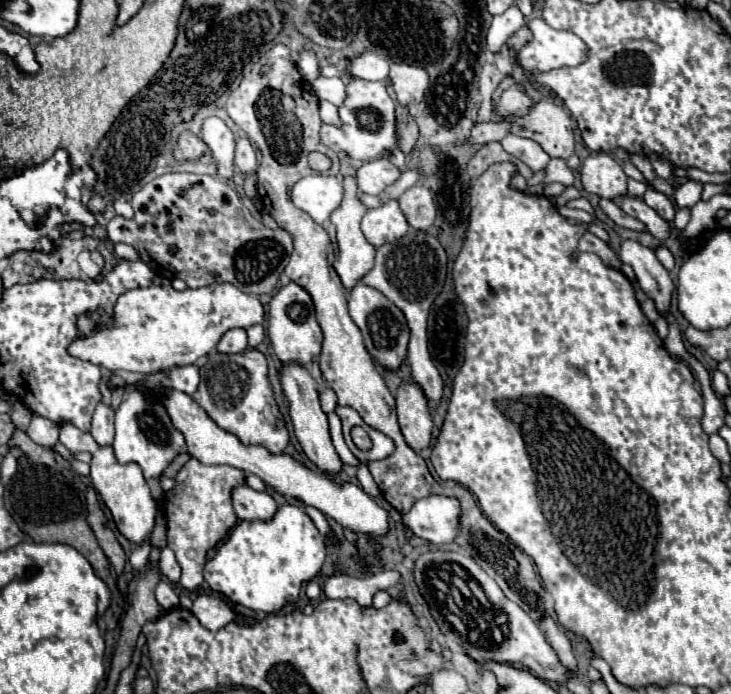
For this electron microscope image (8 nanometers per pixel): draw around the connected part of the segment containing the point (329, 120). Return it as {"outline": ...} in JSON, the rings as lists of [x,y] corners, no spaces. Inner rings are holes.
{"outline":[[[321,102],[321,120],[325,124],[339,124],[339,114],[337,106],[331,102]]]}

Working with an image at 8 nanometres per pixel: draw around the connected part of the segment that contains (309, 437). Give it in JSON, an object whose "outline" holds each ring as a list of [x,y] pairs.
{"outline":[[[281,364],[279,366],[279,380],[281,380],[281,388],[283,394],[289,402],[289,414],[291,414],[291,422],[293,422],[293,430],[295,436],[303,448],[303,452],[307,454],[307,458],[321,470],[321,472],[329,472],[329,474],[337,474],[341,470],[341,460],[331,444],[329,438],[329,424],[327,424],[327,416],[319,406],[319,392],[317,392],[317,382],[311,378],[311,374],[307,372],[305,366],[301,364]]]}

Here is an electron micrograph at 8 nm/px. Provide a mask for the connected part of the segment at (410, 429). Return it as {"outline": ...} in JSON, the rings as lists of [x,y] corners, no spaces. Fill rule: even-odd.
{"outline":[[[403,384],[397,390],[397,418],[407,444],[419,452],[429,446],[433,434],[433,418],[429,402],[415,384]]]}

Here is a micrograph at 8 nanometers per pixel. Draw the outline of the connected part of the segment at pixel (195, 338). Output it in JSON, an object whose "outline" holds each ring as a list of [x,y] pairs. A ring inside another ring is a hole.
{"outline":[[[213,284],[213,286],[205,286],[205,288],[197,288],[197,290],[183,290],[177,292],[171,286],[149,286],[149,288],[135,288],[125,292],[123,296],[119,296],[117,304],[115,304],[115,318],[113,318],[113,326],[103,326],[99,328],[99,332],[95,332],[93,336],[85,336],[75,340],[69,346],[69,352],[81,360],[89,360],[93,364],[99,364],[107,370],[119,372],[135,372],[135,374],[153,374],[153,372],[161,372],[161,370],[171,370],[173,366],[185,366],[185,364],[195,364],[197,358],[207,356],[217,342],[221,340],[221,336],[231,330],[231,328],[249,328],[253,324],[263,324],[265,320],[265,312],[263,306],[259,302],[257,296],[253,294],[245,294],[239,288],[231,286],[231,284]]]}

